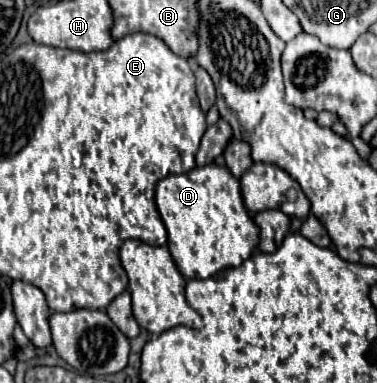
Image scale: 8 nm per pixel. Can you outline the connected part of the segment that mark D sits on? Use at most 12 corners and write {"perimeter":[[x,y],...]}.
{"perimeter":[[205,165],[157,183],[179,273],[239,267],[259,229],[239,181]]}

